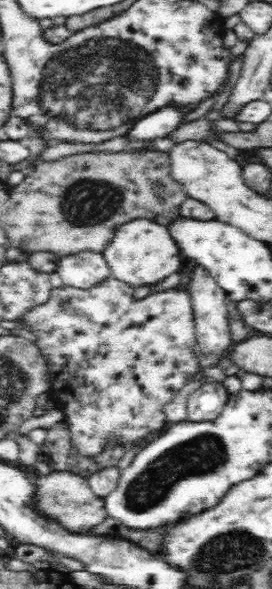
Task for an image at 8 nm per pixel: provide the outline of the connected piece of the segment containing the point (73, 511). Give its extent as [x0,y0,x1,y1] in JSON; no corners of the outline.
[29,471,107,535]

